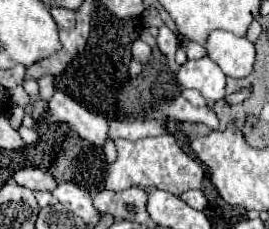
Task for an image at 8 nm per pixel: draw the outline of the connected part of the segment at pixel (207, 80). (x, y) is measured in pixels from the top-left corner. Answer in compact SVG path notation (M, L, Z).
M210 58L188 60L178 68L176 80L182 88L198 90L208 102L216 102L224 96L226 76Z

